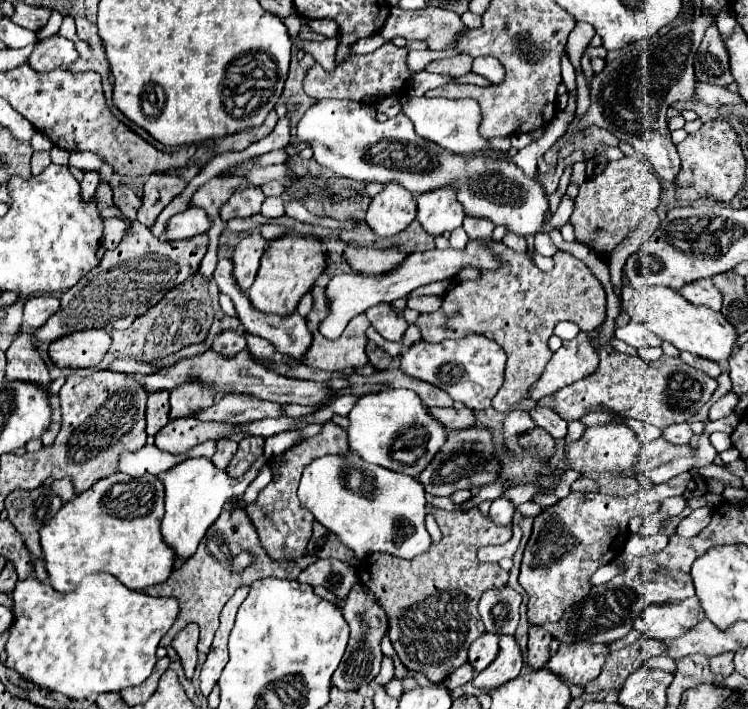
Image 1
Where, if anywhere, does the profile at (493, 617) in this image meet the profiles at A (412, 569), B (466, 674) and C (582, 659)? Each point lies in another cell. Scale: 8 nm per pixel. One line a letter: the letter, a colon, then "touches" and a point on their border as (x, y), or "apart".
A: touches (478, 603)
B: apart
C: apart

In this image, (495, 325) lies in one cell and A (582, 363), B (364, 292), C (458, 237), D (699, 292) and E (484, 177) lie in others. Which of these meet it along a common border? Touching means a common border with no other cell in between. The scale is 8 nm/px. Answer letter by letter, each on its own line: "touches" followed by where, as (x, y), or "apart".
A: touches (540, 375)
B: touches (490, 250)
C: touches (466, 232)
D: apart
E: touches (482, 218)

